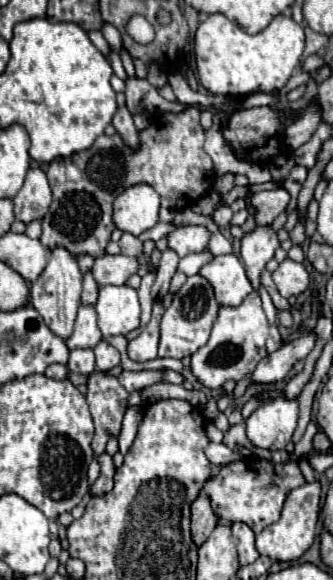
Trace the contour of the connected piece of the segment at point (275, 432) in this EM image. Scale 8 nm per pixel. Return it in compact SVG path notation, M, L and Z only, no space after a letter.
M281 392L263 394L267 402L247 418L247 438L257 448L283 450L297 428L297 400L285 400Z

